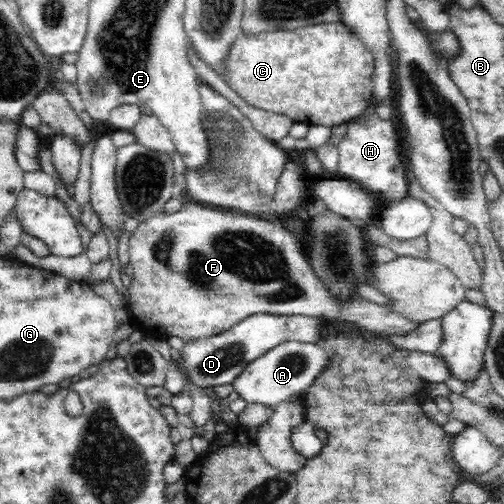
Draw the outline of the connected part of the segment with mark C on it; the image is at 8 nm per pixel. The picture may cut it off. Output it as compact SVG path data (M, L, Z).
M333 22L257 35L246 35L240 30L227 54L223 78L248 105L286 115L294 123L322 124L332 128L349 123L371 105L373 74L374 56L344 23Z

